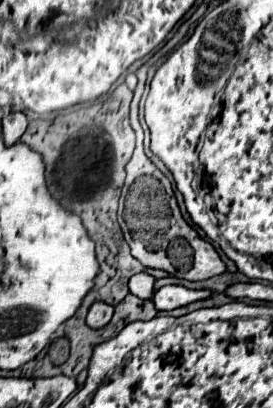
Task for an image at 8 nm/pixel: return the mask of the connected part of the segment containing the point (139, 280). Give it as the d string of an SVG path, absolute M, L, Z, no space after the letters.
M142 271L142 273L136 273L136 275L132 275L132 279L130 279L130 291L134 293L134 295L138 295L140 299L150 299L152 297L152 293L154 293L154 277L152 275L148 275L146 271Z

